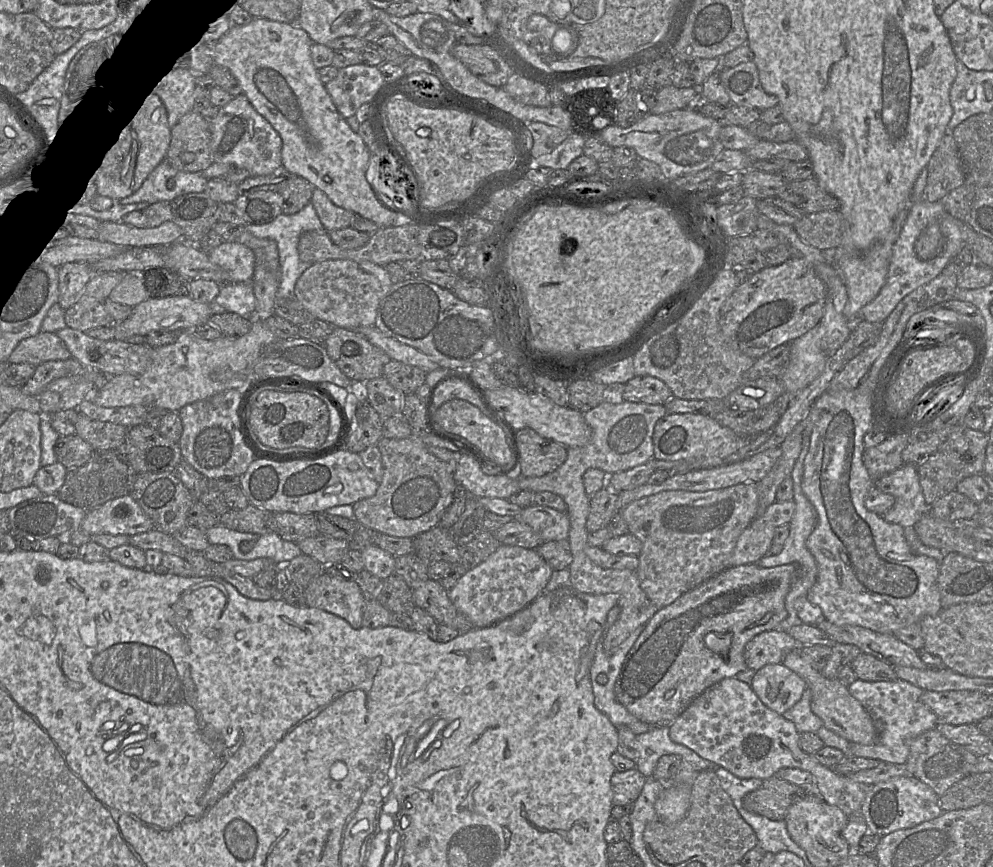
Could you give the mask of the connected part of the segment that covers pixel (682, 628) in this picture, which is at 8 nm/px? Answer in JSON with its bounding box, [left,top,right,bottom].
[614,563,800,727]

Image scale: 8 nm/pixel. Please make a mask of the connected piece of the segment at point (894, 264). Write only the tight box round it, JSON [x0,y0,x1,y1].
[858,168,966,323]

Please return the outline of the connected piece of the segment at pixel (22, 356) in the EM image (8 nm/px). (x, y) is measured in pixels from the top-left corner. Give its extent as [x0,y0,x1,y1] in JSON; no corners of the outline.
[9,331,71,366]

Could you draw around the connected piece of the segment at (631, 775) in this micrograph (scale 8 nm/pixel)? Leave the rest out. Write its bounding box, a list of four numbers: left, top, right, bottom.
[611,769,646,806]

